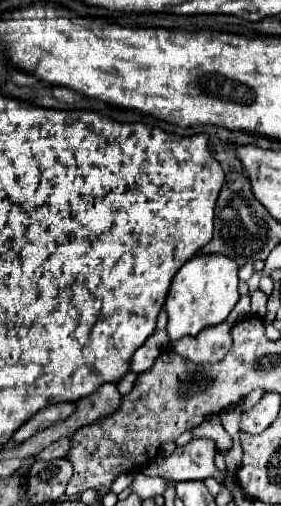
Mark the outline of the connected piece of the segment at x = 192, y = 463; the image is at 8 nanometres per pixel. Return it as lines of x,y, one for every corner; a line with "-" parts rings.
192,439
184,447
178,447
166,459
154,459
144,469
146,475
170,477
174,481
196,481
214,477
220,485
224,483
224,473
214,465
216,443
212,439

